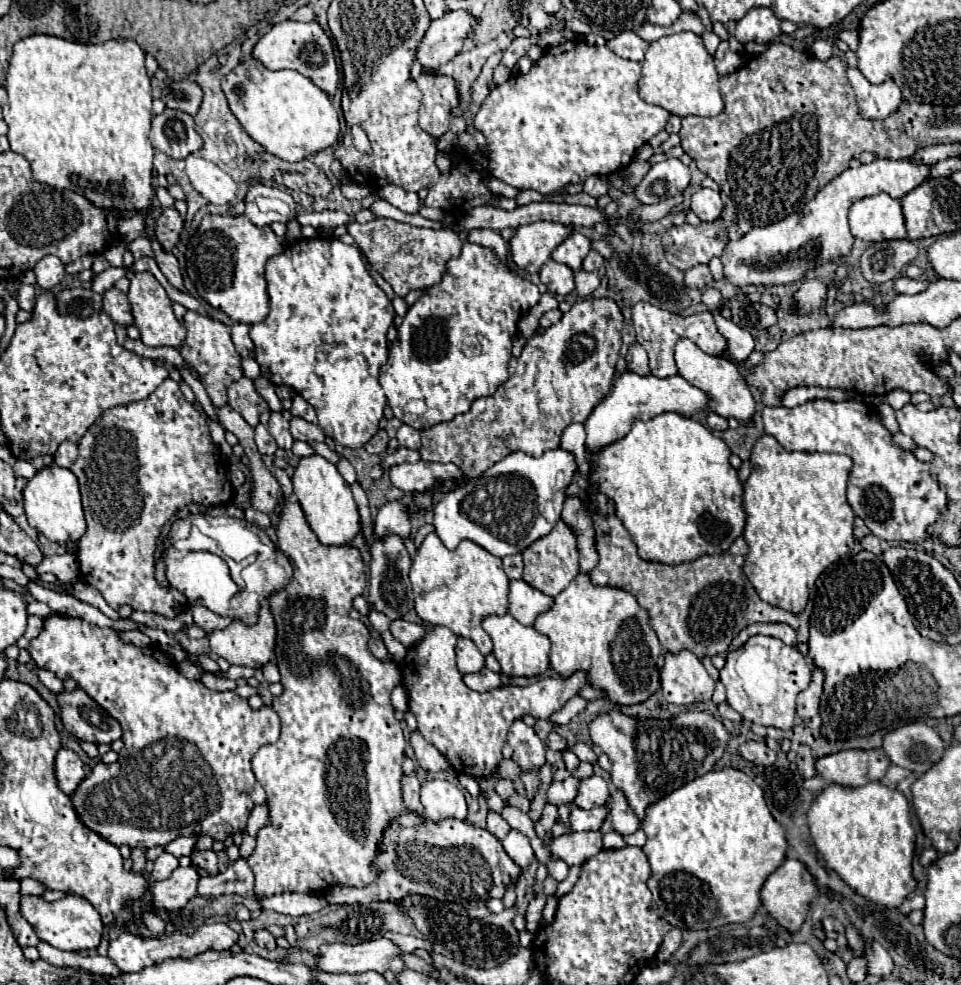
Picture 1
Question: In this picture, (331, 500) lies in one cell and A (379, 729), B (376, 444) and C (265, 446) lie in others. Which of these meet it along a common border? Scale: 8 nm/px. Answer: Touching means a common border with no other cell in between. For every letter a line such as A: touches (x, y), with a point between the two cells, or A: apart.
A: touches (311, 527)
B: apart
C: apart

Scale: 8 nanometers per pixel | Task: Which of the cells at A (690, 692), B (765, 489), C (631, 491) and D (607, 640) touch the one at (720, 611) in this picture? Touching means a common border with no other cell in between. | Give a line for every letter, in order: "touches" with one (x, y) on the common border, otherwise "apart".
A: touches (684, 650)
B: touches (755, 589)
C: touches (664, 562)
D: touches (637, 604)

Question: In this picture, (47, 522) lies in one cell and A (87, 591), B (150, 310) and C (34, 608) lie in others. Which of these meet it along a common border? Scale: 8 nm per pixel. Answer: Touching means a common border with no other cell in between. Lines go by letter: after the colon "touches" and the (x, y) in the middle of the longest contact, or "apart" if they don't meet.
A: apart
B: apart
C: apart

